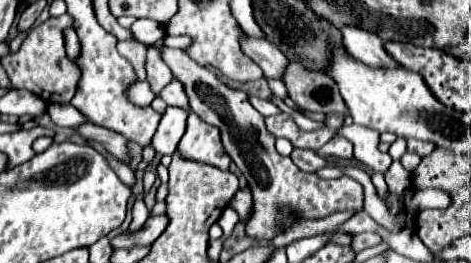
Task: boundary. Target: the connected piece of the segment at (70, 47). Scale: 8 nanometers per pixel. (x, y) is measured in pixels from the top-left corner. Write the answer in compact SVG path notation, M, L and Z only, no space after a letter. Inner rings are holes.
M64 30L64 38L66 38L66 54L70 60L76 62L76 58L80 56L80 42L76 38L74 30Z

